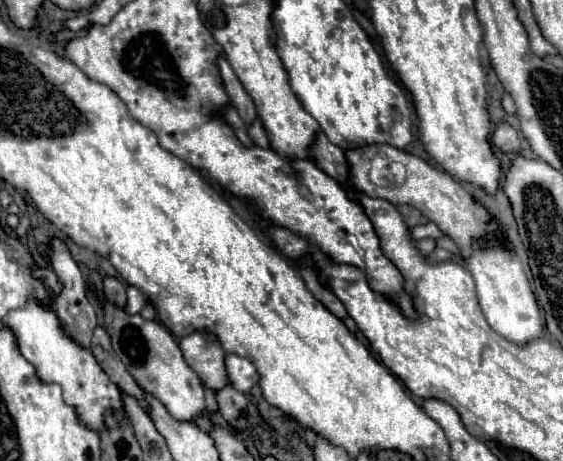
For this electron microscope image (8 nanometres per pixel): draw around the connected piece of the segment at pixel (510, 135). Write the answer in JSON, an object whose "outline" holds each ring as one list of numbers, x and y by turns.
{"outline":[[499,123,493,131,493,137,491,137,493,145,501,147,505,153,517,153,519,151,519,137,517,137,517,131,507,125,507,123]]}

